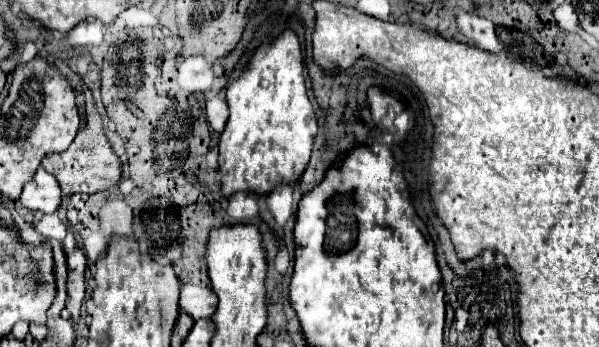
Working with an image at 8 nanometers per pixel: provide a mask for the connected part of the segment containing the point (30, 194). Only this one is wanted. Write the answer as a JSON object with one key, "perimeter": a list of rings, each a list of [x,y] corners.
{"perimeter":[[[39,168],[35,178],[25,184],[19,202],[27,210],[33,210],[33,212],[39,210],[43,214],[53,214],[53,212],[57,212],[57,208],[61,204],[59,182],[45,168]]]}

